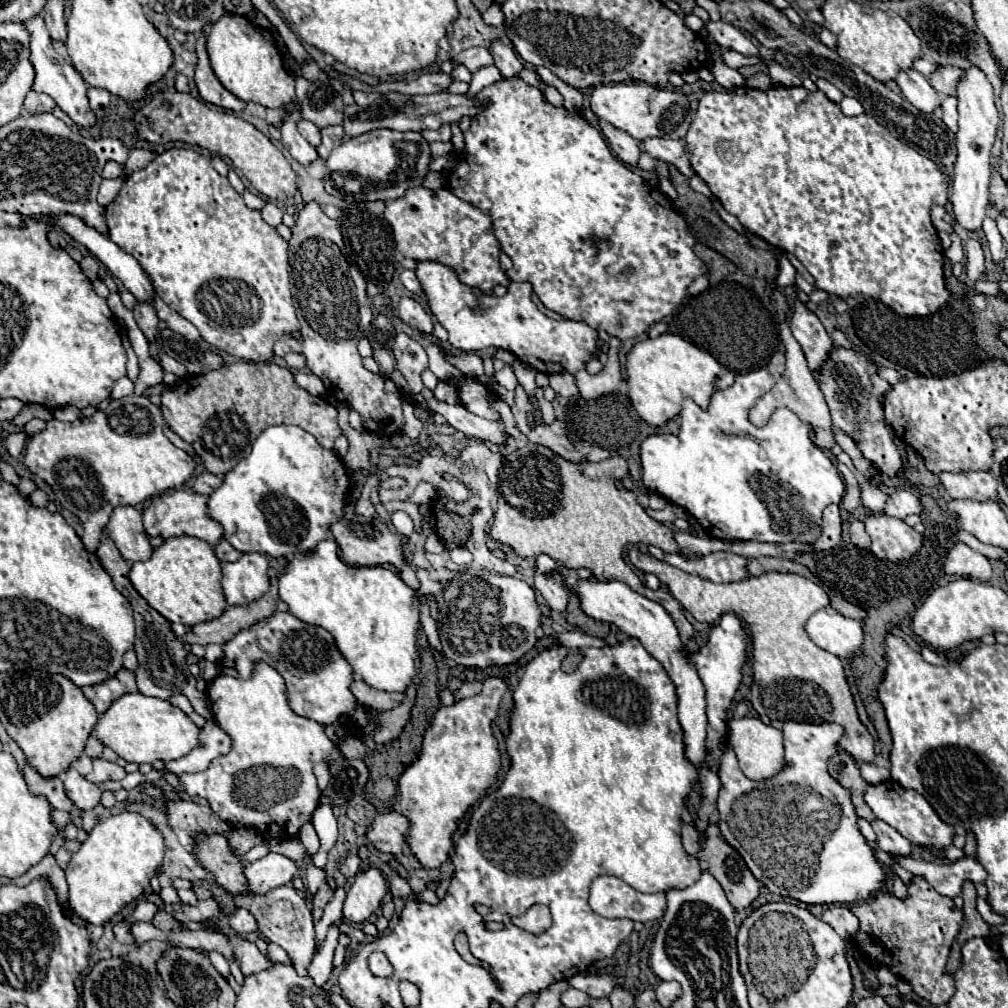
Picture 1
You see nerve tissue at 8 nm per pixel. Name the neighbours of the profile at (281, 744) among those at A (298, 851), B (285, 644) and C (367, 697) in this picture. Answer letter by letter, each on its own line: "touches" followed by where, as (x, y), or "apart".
A: touches (281, 840)
B: touches (284, 691)
C: apart

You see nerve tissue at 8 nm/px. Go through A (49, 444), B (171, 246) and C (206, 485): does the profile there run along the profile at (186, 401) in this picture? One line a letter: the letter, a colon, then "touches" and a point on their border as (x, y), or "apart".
A: touches (162, 416)
B: touches (253, 360)
C: touches (212, 473)

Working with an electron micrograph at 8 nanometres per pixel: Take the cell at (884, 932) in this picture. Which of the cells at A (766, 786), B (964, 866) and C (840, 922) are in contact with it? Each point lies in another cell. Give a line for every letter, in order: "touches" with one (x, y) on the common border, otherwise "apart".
A: touches (866, 900)
B: touches (932, 886)
C: touches (857, 919)

